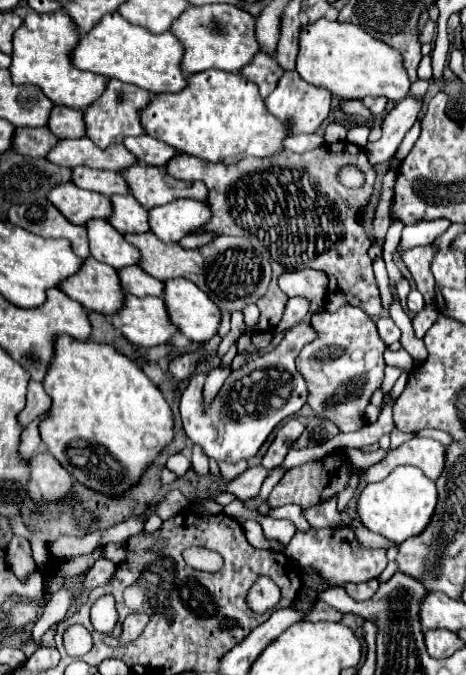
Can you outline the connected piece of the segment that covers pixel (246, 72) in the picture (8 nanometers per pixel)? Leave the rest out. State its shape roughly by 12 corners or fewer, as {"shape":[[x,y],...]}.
{"shape":[[260,51],[240,73],[258,85],[266,99],[278,85],[282,69]]}

